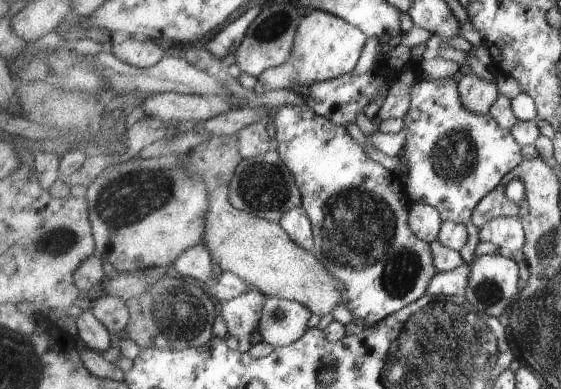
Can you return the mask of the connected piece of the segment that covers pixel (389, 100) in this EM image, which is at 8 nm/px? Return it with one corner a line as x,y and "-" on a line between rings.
411,64
400,72
395,83
390,85
390,91
377,113
378,121
389,119
389,117
405,119
410,110
412,89
418,78
419,71
415,64

